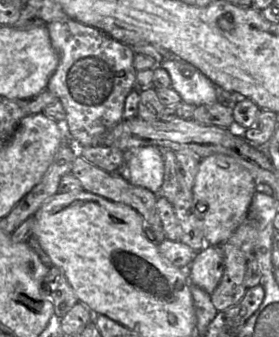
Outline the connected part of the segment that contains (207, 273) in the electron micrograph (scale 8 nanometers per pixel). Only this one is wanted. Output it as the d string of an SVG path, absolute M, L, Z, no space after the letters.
M204 243L204 249L197 252L190 263L188 281L208 294L219 285L224 272L224 256L220 245Z

